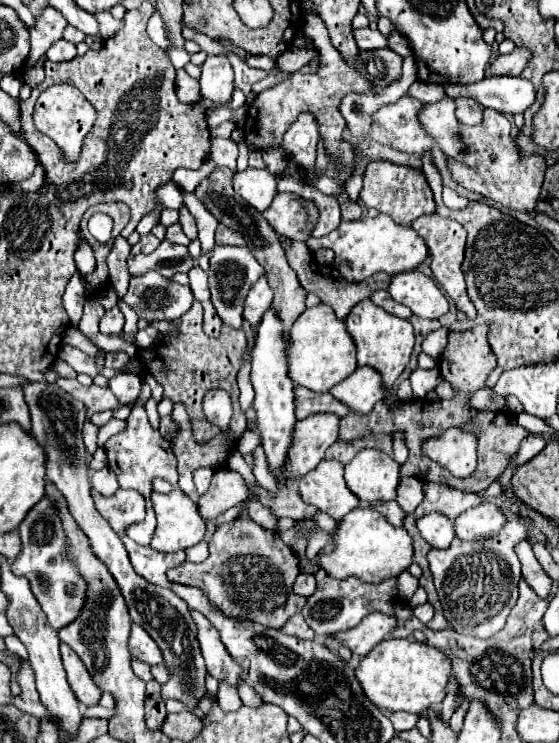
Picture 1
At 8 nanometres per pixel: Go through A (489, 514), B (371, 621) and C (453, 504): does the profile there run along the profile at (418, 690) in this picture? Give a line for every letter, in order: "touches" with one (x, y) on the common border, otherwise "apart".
A: apart
B: touches (376, 645)
C: apart

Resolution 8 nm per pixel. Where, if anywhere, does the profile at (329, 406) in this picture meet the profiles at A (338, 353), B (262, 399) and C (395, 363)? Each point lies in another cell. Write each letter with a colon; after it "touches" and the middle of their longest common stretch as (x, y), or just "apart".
A: touches (310, 389)
B: touches (293, 404)
C: apart

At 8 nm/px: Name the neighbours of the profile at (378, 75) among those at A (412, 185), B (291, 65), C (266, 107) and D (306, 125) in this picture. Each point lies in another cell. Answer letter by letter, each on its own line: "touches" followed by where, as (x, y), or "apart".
A: apart
B: apart
C: touches (363, 76)
D: apart

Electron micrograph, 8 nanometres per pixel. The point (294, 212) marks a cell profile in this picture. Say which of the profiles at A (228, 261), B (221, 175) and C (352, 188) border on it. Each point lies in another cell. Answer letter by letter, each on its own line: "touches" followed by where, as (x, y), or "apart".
A: apart
B: touches (270, 225)
C: apart

